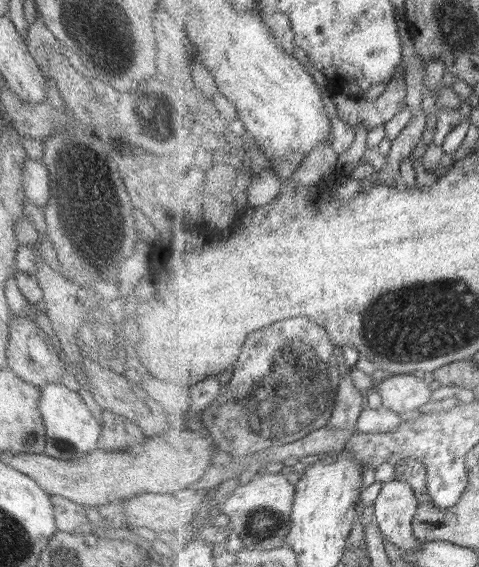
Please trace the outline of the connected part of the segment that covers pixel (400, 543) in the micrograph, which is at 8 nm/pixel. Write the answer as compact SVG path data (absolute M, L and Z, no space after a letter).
M395 480L383 484L374 503L375 521L397 550L411 551L426 546L426 542L415 537L412 526L419 502L410 483Z

